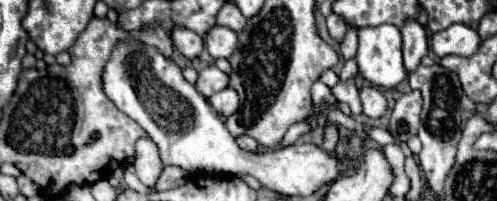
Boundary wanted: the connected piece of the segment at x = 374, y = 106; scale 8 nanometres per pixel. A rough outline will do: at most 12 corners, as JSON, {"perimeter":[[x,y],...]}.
{"perimeter":[[376,86],[360,90],[364,114],[382,118],[388,102]]}

